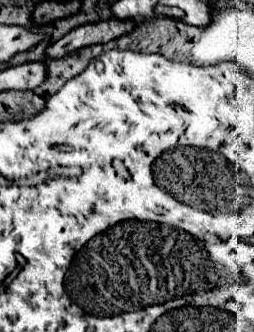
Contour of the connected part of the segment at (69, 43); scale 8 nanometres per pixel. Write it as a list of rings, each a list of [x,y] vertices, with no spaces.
[[[106,20],[106,22],[96,22],[96,24],[84,24],[74,28],[72,32],[68,32],[64,38],[60,38],[58,42],[52,42],[46,48],[46,56],[48,58],[64,58],[70,52],[78,52],[84,46],[92,46],[92,44],[104,44],[110,42],[126,32],[130,32],[134,28],[134,22],[122,22],[122,20]]]

